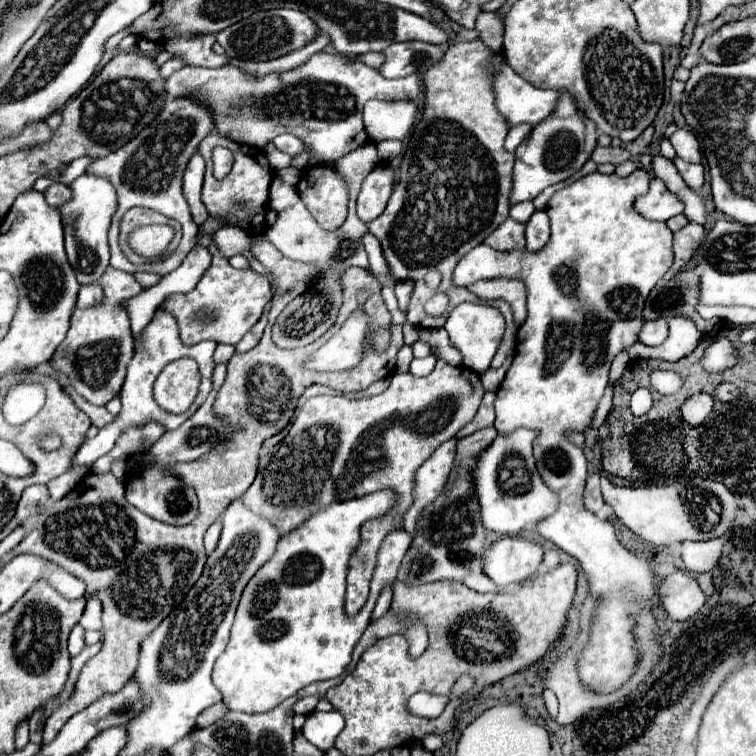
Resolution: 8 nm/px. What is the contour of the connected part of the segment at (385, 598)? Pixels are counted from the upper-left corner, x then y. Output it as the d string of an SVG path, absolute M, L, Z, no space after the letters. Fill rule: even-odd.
M386 586L386 588L382 590L382 594L380 594L376 606L374 606L374 612L372 612L370 622L376 622L376 618L380 618L384 612L388 612L388 608L390 608L390 600L392 600L392 590L390 590L390 586Z

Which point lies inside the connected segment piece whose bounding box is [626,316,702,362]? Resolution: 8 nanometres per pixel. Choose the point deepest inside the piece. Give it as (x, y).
(684, 336)

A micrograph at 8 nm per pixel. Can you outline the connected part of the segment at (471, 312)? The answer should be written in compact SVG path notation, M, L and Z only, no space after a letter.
M460 304L456 306L446 322L446 332L450 336L452 346L462 354L462 364L478 374L482 374L484 370L490 368L490 360L494 358L502 334L504 334L504 318L500 312L492 312L492 306L484 306L484 304Z

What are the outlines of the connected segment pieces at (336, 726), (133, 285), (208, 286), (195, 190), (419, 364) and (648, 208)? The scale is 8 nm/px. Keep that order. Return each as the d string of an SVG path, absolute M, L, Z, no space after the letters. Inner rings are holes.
M312 712L306 716L306 724L302 734L308 742L312 742L320 750L330 750L334 746L336 736L344 730L344 718L340 712Z
M112 266L106 270L99 283L104 290L104 302L94 308L74 310L68 336L52 356L52 362L60 372L68 374L72 386L80 396L84 396L90 404L106 406L112 398L120 394L120 388L126 378L126 366L134 354L130 316L124 308L120 308L120 302L138 295L144 288L132 274L120 272Z
M210 244L210 252L212 252L212 266L206 270L198 286L188 294L168 296L160 308L176 317L182 340L186 340L188 344L192 344L194 340L198 342L214 340L214 342L228 342L236 346L242 340L242 336L260 320L268 300L272 298L270 282L266 276L250 268L248 270L232 268L228 260L222 258L222 254L214 244ZM206 310L210 310L210 326L218 326L218 328L196 328Z
M196 152L188 166L186 166L186 172L184 172L184 196L188 200L188 206L190 206L190 214L194 218L194 222L198 226L202 226L208 218L208 212L202 204L202 196L200 196L200 190L202 190L202 178L204 178L204 160L202 156Z
M428 356L428 358L422 358L422 360L414 358L412 364L410 364L410 372L412 372L414 376L426 376L428 372L432 372L434 364L436 364L436 358L434 358L434 356Z
M654 178L650 182L650 190L646 196L640 196L636 200L636 210L648 218L648 220L660 220L666 222L672 216L678 216L684 212L684 204L680 202L680 198L676 198L676 194L672 194L664 182L660 182L658 178Z

